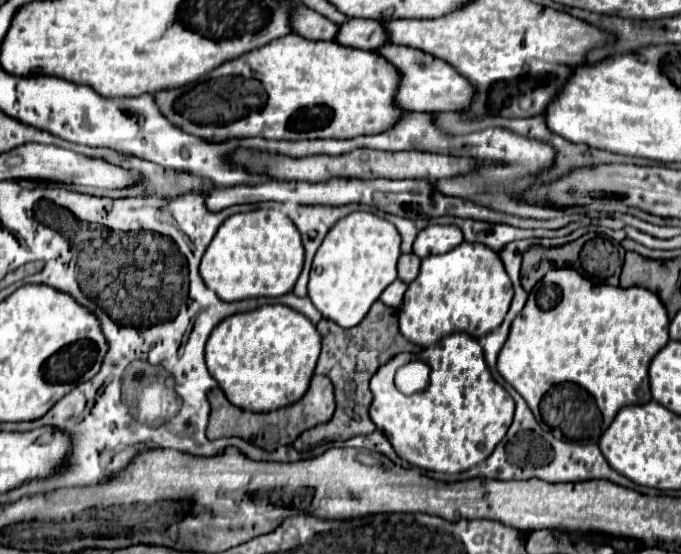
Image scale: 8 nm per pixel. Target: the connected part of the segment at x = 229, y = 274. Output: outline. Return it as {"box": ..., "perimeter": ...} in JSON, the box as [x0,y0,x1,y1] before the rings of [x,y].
{"box":[199,210,303,302],"perimeter":[[[257,210],[227,218],[203,254],[199,274],[223,302],[247,298],[279,298],[293,290],[303,270],[301,234],[281,210]]]}

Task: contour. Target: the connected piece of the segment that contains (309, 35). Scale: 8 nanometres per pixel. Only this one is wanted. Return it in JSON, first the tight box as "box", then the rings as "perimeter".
{"box":[291,6,337,40],"perimeter":[[[307,6],[295,10],[295,14],[291,16],[291,26],[295,26],[295,34],[307,40],[331,40],[337,34],[337,24],[323,18],[315,10],[309,10]]]}

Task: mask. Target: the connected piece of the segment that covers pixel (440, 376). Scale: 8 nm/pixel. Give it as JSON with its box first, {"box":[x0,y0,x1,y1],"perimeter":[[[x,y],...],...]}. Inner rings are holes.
{"box":[369,332,515,474],"perimeter":[[[461,332],[443,338],[433,348],[425,348],[419,354],[405,352],[405,354],[391,358],[371,378],[371,394],[373,394],[373,402],[369,406],[369,416],[371,416],[373,424],[377,426],[377,430],[387,436],[387,440],[391,442],[391,446],[399,454],[399,458],[407,460],[409,464],[413,464],[421,470],[431,470],[431,472],[455,474],[455,472],[465,472],[465,470],[473,468],[475,464],[483,462],[507,434],[507,430],[513,422],[513,412],[515,412],[513,398],[505,392],[503,386],[499,386],[491,378],[487,364],[483,360],[483,350],[481,350],[479,342],[473,336],[461,334]],[[415,356],[431,368],[431,382],[425,390],[421,390],[413,396],[405,396],[403,392],[399,392],[395,388],[393,378],[395,378],[397,368],[415,360]]]}

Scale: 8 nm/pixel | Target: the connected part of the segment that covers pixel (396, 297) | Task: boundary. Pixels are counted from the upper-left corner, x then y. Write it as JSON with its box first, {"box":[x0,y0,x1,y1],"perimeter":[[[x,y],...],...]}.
{"box":[381,280,407,308],"perimeter":[[[395,280],[391,286],[387,286],[387,290],[381,294],[381,302],[385,306],[393,306],[393,308],[399,308],[401,302],[403,302],[403,294],[407,290],[407,284],[401,282],[401,280]]]}

